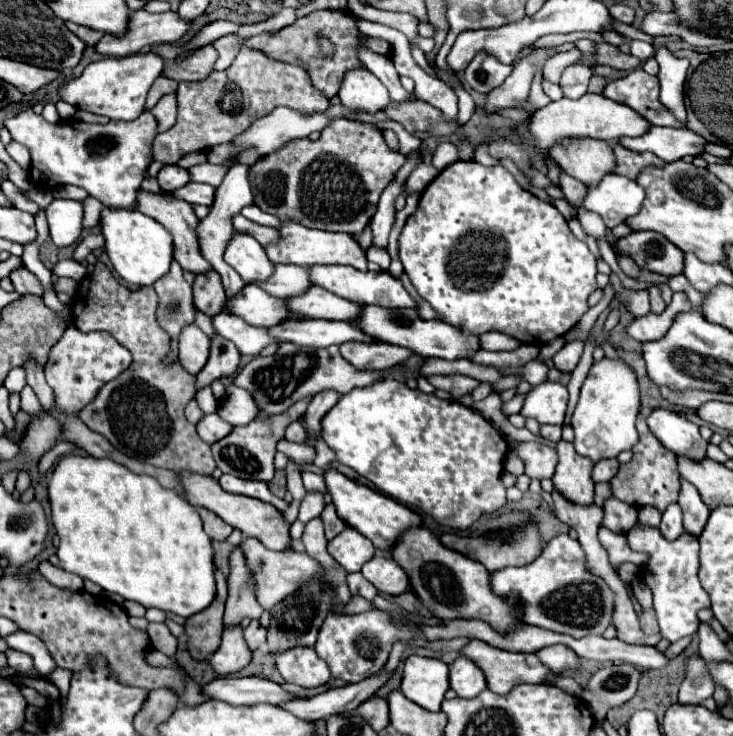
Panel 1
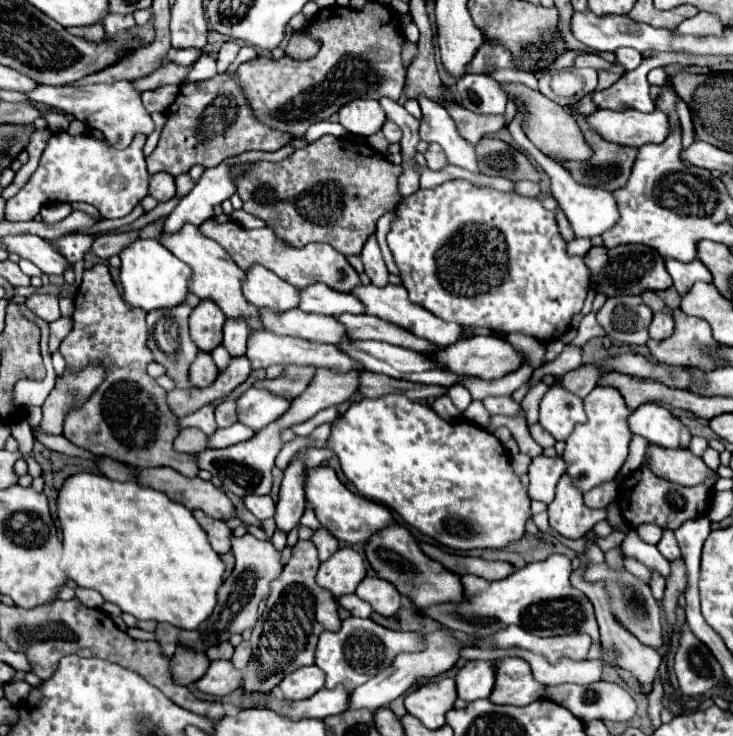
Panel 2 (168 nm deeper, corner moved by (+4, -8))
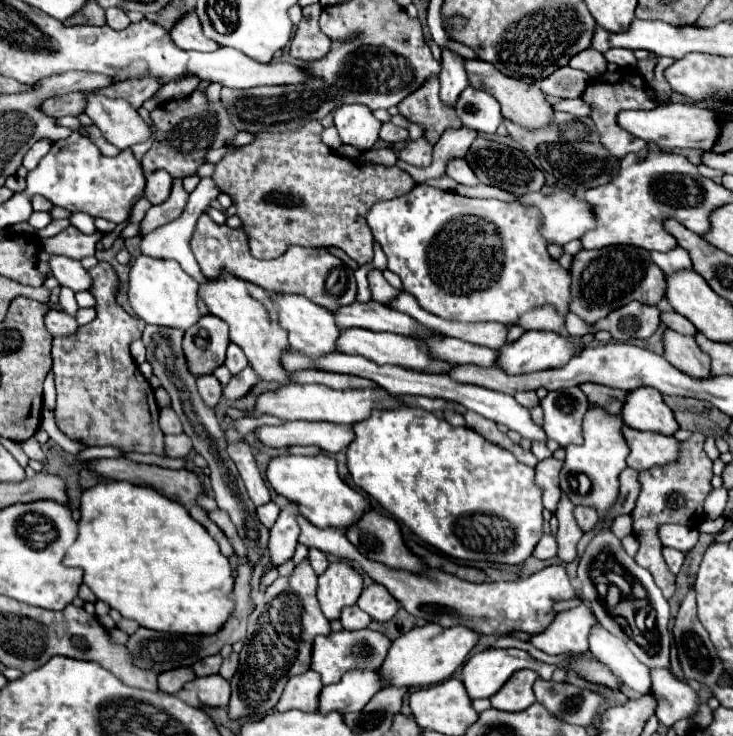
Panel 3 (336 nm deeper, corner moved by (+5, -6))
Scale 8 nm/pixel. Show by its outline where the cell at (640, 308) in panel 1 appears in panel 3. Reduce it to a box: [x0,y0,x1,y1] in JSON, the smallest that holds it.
[595,302,659,342]

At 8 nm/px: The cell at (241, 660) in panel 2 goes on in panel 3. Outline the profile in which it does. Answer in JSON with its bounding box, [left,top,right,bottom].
[219,652,239,680]

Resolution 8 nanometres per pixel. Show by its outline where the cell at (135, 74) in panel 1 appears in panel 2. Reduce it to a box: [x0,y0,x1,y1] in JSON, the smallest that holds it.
[28,80,154,148]

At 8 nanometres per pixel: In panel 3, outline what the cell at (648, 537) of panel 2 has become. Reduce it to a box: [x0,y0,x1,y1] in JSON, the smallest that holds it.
[659,524,699,554]

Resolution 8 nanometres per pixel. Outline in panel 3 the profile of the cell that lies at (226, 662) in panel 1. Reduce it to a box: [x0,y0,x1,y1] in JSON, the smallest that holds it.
[185,674,231,708]

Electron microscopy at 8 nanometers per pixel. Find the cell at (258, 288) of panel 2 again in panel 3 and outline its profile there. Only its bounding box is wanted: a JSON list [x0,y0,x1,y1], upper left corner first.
[271,296,339,358]

